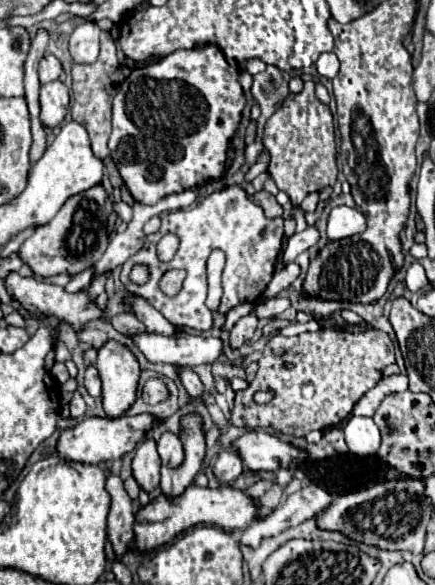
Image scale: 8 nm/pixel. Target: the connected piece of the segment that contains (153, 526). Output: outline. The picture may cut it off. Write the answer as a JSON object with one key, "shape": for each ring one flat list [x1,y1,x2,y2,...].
{"shape":[[190,485,182,495,174,499,166,495,158,495,148,505,140,507,140,511,136,513,136,523,134,523,134,547,142,553,152,551,160,545,170,543,176,535,184,533,186,529,198,523,216,525,216,527,222,527,226,533,232,533,236,529,246,529,256,519,258,519,256,499,248,497,244,491,236,487,210,489,210,487]]}

